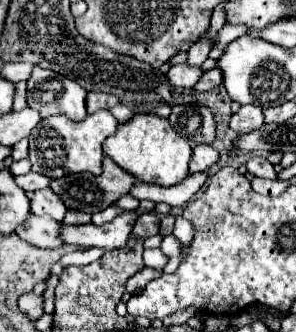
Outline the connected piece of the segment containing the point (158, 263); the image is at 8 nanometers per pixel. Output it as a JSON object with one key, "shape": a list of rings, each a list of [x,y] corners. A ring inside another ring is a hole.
{"shape":[[[145,249],[143,253],[143,261],[147,267],[153,267],[153,269],[161,269],[165,267],[165,255],[159,251],[159,249]]]}

